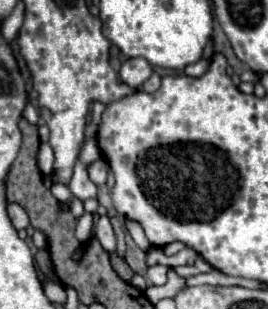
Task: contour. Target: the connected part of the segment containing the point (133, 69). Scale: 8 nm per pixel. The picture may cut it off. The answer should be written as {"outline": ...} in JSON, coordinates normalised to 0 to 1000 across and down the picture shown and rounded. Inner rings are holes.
{"outline":[[[478,188],[448,220],[448,252],[485,285],[522,285],[560,252],[567,233],[575,227],[545,188]]]}

